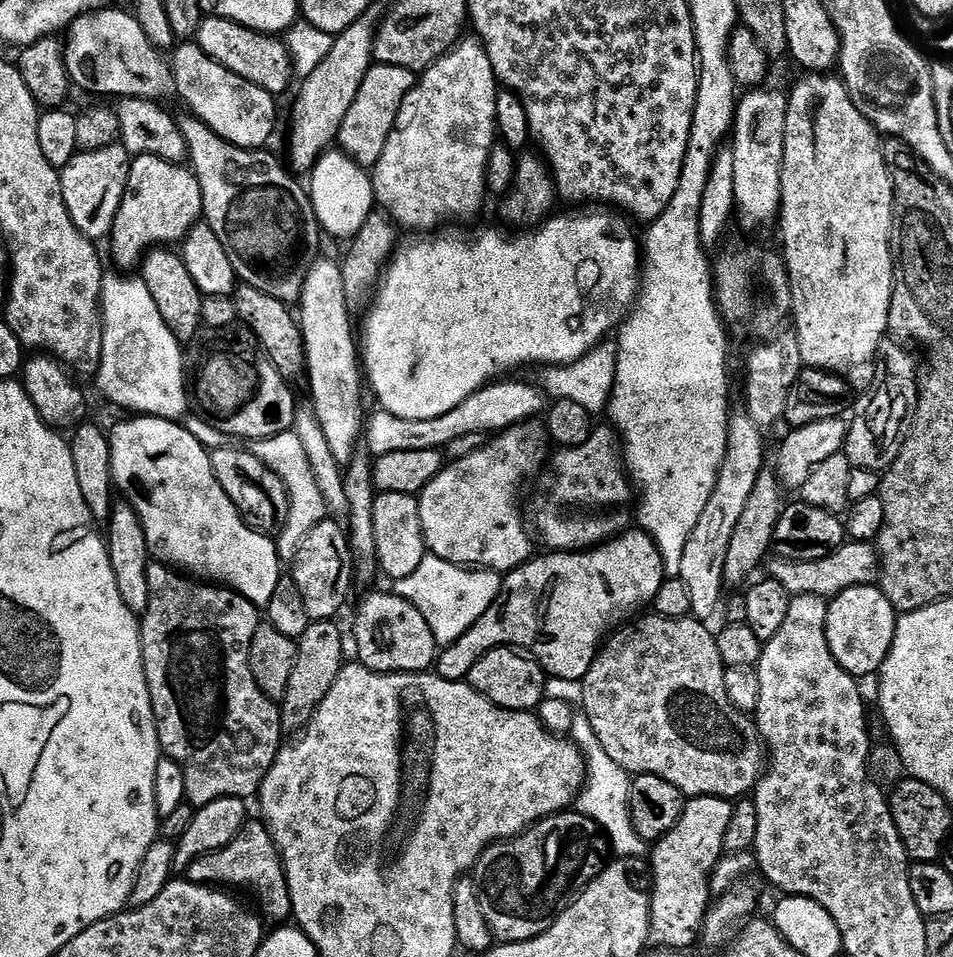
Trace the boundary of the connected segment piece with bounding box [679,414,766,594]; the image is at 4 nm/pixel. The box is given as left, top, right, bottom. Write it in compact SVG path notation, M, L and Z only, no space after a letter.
M747 414L733 415L728 430L728 453L724 455L724 464L720 475L716 478L716 488L704 513L700 516L696 528L688 538L680 563L679 579L686 582L690 594L694 592L725 591L724 556L732 541L738 518L742 510L746 510L746 502L750 502L750 494L754 490L754 482L758 482L760 473L765 471L764 440L761 429L756 427Z

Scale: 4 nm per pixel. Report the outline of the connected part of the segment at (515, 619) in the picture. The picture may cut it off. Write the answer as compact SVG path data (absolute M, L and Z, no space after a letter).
M643 530L625 531L623 534L595 547L579 552L557 552L555 550L549 551L548 556L537 555L535 558L528 561L526 564L521 564L519 568L512 569L503 577L502 587L500 589L500 596L496 599L496 603L490 606L490 610L486 610L486 614L482 614L482 618L478 618L478 622L474 626L470 626L470 630L466 630L466 634L462 634L462 638L458 638L454 643L447 645L439 653L438 659L434 665L435 671L444 680L454 680L457 682L463 681L474 666L474 662L478 662L478 658L482 658L490 650L495 648L515 648L523 650L525 653L531 654L536 663L544 669L549 677L557 680L575 680L577 682L583 681L584 675L590 670L590 666L596 660L596 657L605 643L606 637L617 631L621 626L627 625L629 621L637 615L635 614L639 608L644 608L653 603L658 594L658 590L664 585L666 573L664 571L664 555L660 552L655 540L652 539L649 533Z

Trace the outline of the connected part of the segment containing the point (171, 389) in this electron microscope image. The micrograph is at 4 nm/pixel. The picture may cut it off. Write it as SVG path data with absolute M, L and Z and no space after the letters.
M141 278L105 279L102 320L104 324L109 320L112 324L132 324L132 340L128 340L128 336L124 336L124 340L108 336L108 348L102 344L98 348L98 368L108 372L108 376L124 388L124 396L120 396L120 400L124 400L124 409L128 404L136 404L136 414L140 409L148 408L145 416L160 416L164 420L175 421L187 417L190 412L190 388L186 383L186 352L184 356L180 349L181 341L163 320L146 282Z

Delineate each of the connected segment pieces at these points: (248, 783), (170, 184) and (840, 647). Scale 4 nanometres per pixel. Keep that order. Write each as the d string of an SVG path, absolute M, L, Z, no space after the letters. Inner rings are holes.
M152 562L148 565L148 585L151 588L152 598L149 601L147 612L143 615L140 624L140 644L144 647L146 654L146 678L150 686L152 695L152 709L156 712L158 727L160 730L160 747L165 757L178 761L181 766L188 765L192 760L206 760L208 766L201 780L188 780L187 803L193 804L193 809L206 807L208 803L224 797L255 797L260 791L262 782L266 774L276 765L276 756L282 751L282 733L280 731L280 711L277 701L267 696L259 688L258 682L251 670L249 656L251 654L252 639L255 638L255 632L262 623L260 617L261 609L252 604L242 594L232 591L231 588L223 586L213 586L208 582L197 582L171 567L165 566L160 562Z
M136 156L131 161L134 187L120 204L110 233L112 256L122 267L135 269L149 250L157 246L172 246L175 240L183 241L204 216L204 195L196 181L196 173L180 167L184 166L156 156Z
M863 584L838 594L828 606L828 641L834 658L850 675L875 677L896 637L896 607L879 586Z

